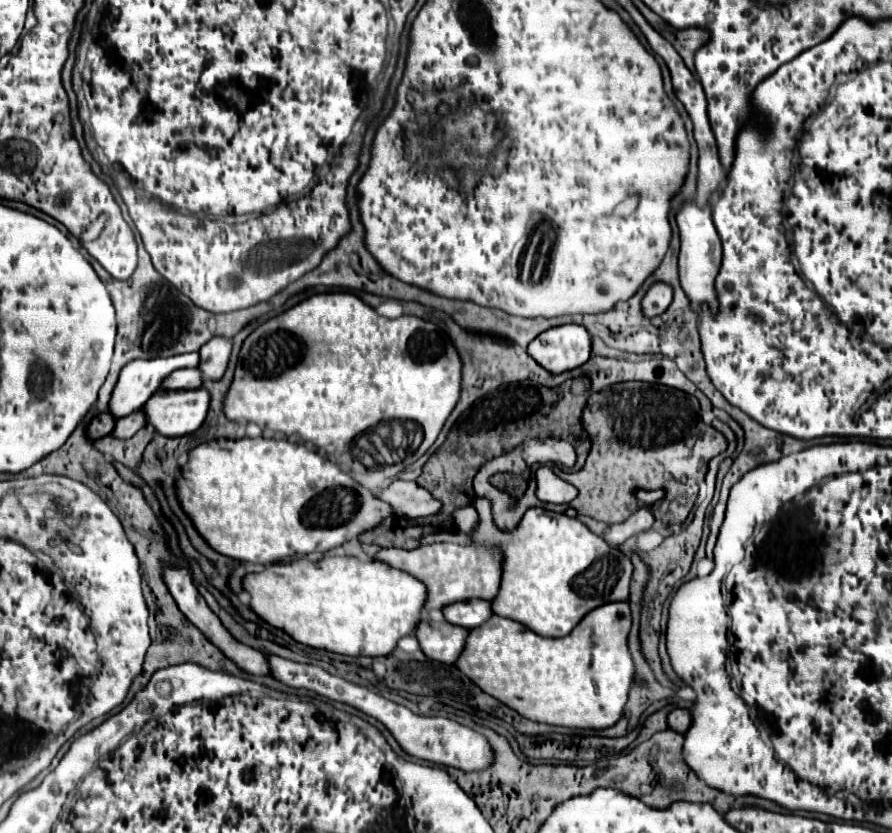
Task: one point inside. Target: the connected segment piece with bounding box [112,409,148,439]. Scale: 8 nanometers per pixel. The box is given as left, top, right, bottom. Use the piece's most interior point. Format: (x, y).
(126, 427)

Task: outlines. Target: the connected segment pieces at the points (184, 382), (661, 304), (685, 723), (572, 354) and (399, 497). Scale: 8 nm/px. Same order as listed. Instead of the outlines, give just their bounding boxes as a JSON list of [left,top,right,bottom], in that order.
[[164,367,202,391],[642,283,672,315],[668,709,692,733],[528,325,592,373],[380,479,442,519]]

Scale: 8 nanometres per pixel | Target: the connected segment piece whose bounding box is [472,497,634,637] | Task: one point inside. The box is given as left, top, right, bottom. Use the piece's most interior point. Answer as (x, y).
(556, 570)

